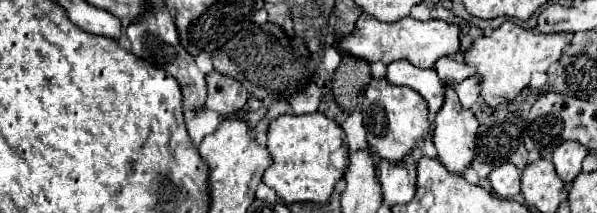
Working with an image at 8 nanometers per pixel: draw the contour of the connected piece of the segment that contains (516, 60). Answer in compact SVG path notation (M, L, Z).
M504 22L500 28L496 28L490 36L480 36L474 40L470 52L466 52L466 64L472 64L478 68L478 74L482 76L482 98L488 106L498 106L500 102L512 100L520 94L524 86L528 86L530 76L534 72L546 72L550 64L554 64L564 46L570 44L574 34L566 32L534 32L524 30L514 22Z

